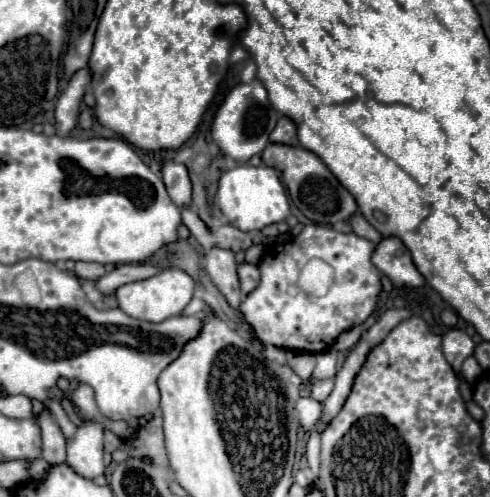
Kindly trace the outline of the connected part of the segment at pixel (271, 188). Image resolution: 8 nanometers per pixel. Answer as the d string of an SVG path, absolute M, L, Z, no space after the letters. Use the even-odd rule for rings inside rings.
M240 164L240 166L224 172L218 182L216 204L222 210L226 222L244 230L244 232L262 230L268 224L282 222L290 214L286 188L282 186L276 170L270 166Z

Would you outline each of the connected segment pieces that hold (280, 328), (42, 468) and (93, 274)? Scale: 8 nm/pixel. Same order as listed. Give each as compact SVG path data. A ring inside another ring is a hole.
M306 224L292 242L274 244L264 252L260 262L262 280L258 288L244 298L240 312L264 344L318 354L330 348L344 330L362 324L374 312L382 292L380 272L372 264L374 250L376 246L372 242L354 232L342 234L330 226ZM314 258L320 258L334 268L332 286L322 298L316 298L298 286L300 270Z
M44 459L36 460L30 468L29 478L35 481L43 479L49 467L50 465Z
M76 262L76 268L74 268L74 274L84 280L98 280L100 276L104 276L104 272L106 272L104 266L96 262Z

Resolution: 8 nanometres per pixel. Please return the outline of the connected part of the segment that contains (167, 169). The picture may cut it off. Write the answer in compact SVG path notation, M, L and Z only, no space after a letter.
M164 162L162 166L162 176L164 176L164 184L168 188L170 198L176 202L178 208L186 208L192 202L192 184L188 178L188 170L182 164L176 162Z

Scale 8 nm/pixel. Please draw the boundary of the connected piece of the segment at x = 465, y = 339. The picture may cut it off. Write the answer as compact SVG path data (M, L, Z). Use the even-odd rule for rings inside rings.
M450 328L442 336L442 350L444 350L444 356L446 356L451 366L455 370L459 370L461 362L473 354L474 342L472 342L472 338L464 330Z

